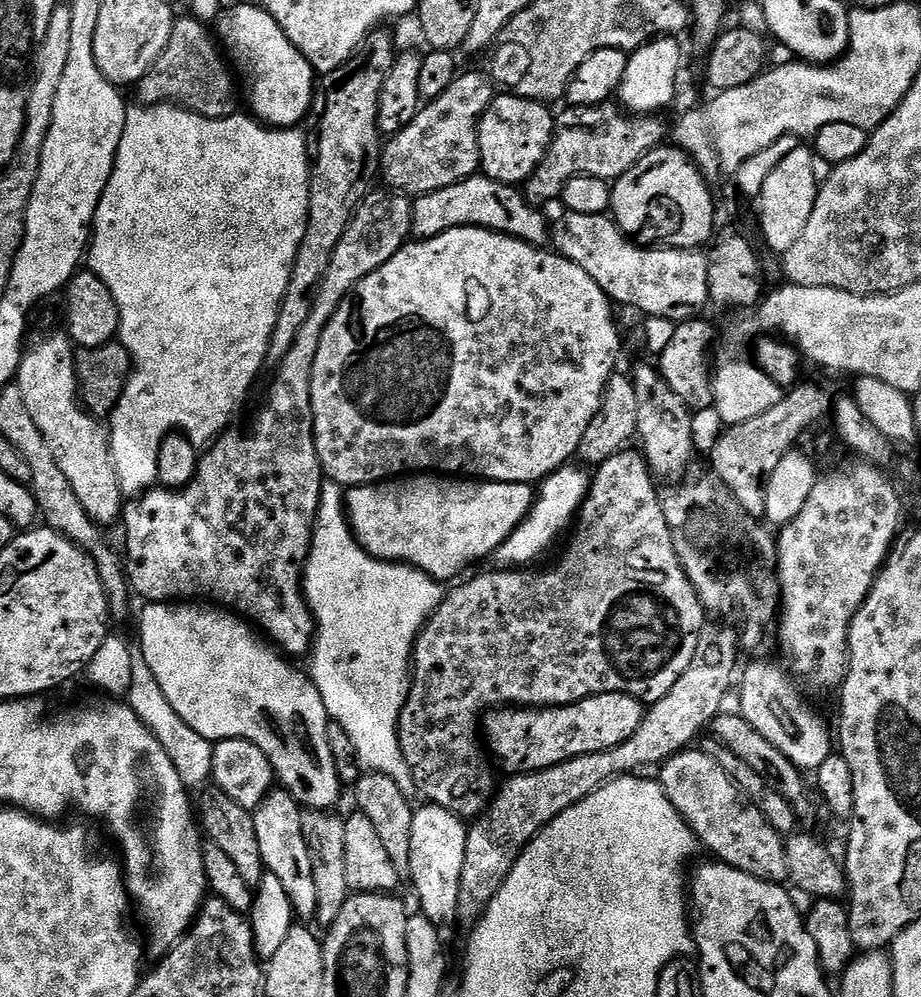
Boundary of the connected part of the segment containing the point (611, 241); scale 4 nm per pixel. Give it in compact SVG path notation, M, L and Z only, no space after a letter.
M570 211L563 213L564 217L560 221L553 223L550 228L550 244L559 255L565 256L570 262L574 262L574 266L582 266L582 270L586 270L586 274L590 274L590 278L594 278L594 282L598 282L598 286L602 286L602 290L606 293L613 305L620 306L625 304L628 308L637 308L638 311L644 312L645 317L661 316L662 318L670 318L677 322L690 320L701 315L700 312L704 307L709 307L708 299L708 258L703 251L693 250L691 248L669 248L667 246L641 246L633 242L629 237L624 235L624 231L616 225L616 221L608 214L574 214Z

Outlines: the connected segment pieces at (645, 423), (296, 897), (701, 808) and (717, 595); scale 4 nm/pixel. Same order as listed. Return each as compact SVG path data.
M640 364L630 372L634 382L634 390L638 393L638 426L636 436L642 455L648 461L653 473L665 476L668 482L680 482L685 479L684 471L692 460L692 451L696 448L696 428L692 425L693 409L689 408L674 390L670 390L670 382L660 372L659 367Z
M273 790L254 810L254 831L258 834L258 850L262 850L265 869L282 881L282 887L290 897L295 919L312 922L318 910L318 889L314 883L312 852L306 846L306 838L302 834L301 811L301 805L297 804L289 792Z
M685 750L665 760L659 772L659 782L672 799L672 805L691 824L699 843L703 847L705 844L719 863L734 866L771 884L783 885L789 879L785 837L770 826L762 810L746 799L736 781L710 754Z
M707 474L708 476L700 476L697 480L691 478L685 479L683 482L677 483L667 493L663 493L664 513L666 514L666 526L670 526L670 538L674 538L674 550L678 554L678 562L682 566L682 570L686 570L686 578L690 578L690 582L694 586L694 590L698 594L698 598L702 602L705 613L716 616L733 616L737 620L738 635L743 651L760 652L768 644L768 639L773 638L777 631L778 613L780 610L780 574L778 571L778 554L776 553L777 537L774 535L773 529L767 523L761 522L757 517L750 515L738 502L738 498L734 498L734 494L730 494L728 487L723 484L715 474Z

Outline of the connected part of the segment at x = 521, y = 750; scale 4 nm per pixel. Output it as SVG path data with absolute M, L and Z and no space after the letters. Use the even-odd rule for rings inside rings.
M625 692L598 694L563 708L501 706L484 713L482 740L501 773L537 772L582 754L609 752L642 726L645 711L642 701Z

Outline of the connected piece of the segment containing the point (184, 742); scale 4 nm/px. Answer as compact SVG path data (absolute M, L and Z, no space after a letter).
M139 641L129 643L132 656L132 681L130 690L126 697L126 702L140 717L158 742L162 743L162 748L166 754L170 755L170 760L174 762L175 769L178 770L179 777L189 788L201 787L209 781L213 768L213 743L202 738L192 727L182 721L181 715L174 710L166 696L162 693L162 686L150 671L150 666L146 663L145 655L142 654Z

